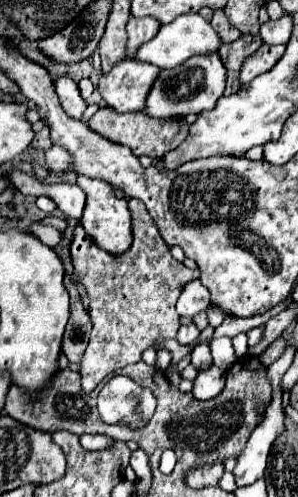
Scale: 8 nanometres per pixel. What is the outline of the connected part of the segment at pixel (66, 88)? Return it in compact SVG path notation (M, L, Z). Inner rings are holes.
M63 76L63 78L55 80L55 88L57 88L61 106L67 112L67 116L71 116L75 120L83 120L83 112L87 110L87 102L83 100L79 86L69 76Z

